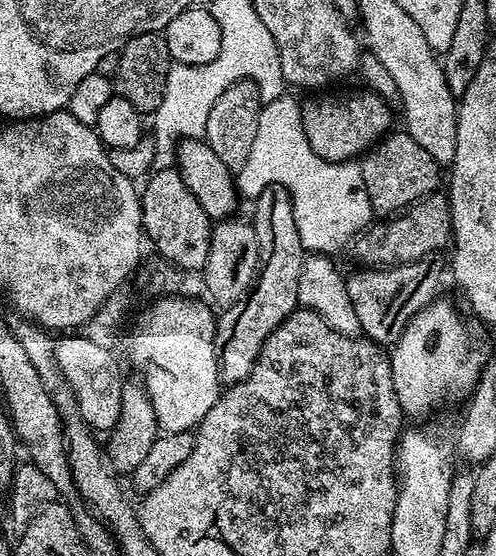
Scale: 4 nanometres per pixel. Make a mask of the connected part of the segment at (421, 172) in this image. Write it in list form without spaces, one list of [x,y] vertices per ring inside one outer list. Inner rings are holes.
[[[407,132],[394,133],[384,134],[358,162],[360,175],[366,184],[366,196],[372,205],[373,215],[376,216],[395,216],[401,210],[407,210],[409,206],[419,202],[420,199],[437,193],[442,186],[442,174],[440,178],[441,163],[436,162],[434,156],[430,156],[430,152],[426,152],[426,148],[422,148],[422,144],[418,144],[418,140],[414,140]]]

